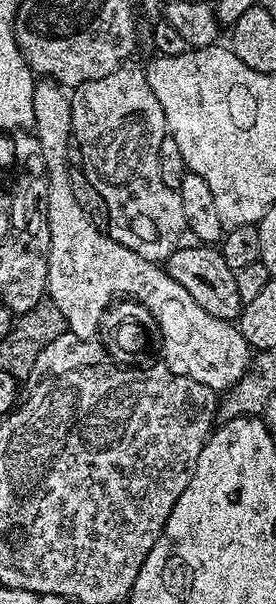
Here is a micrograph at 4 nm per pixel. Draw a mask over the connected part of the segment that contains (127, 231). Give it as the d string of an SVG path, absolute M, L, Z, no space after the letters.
M124 63L117 71L105 75L105 79L86 81L70 94L72 127L74 138L80 141L86 168L101 186L107 204L106 232L114 241L129 247L129 251L141 255L145 260L163 263L180 248L184 240L183 233L185 237L187 229L185 207L178 192L165 187L161 179L159 148L169 133L167 116L157 95L153 95L153 87L149 87L146 68L142 64L131 64Z

